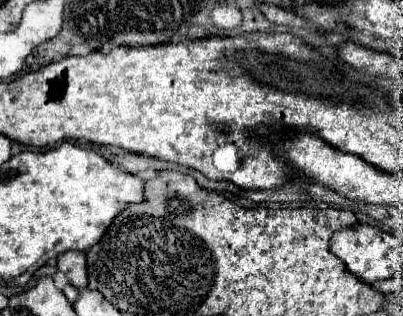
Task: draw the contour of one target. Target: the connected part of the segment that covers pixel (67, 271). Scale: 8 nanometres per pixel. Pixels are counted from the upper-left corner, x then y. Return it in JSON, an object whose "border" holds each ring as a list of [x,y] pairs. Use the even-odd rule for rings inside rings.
{"border":[[[70,251],[58,257],[58,271],[62,271],[68,281],[78,287],[84,289],[88,285],[88,273],[86,273],[86,255],[78,253],[78,251]]]}

